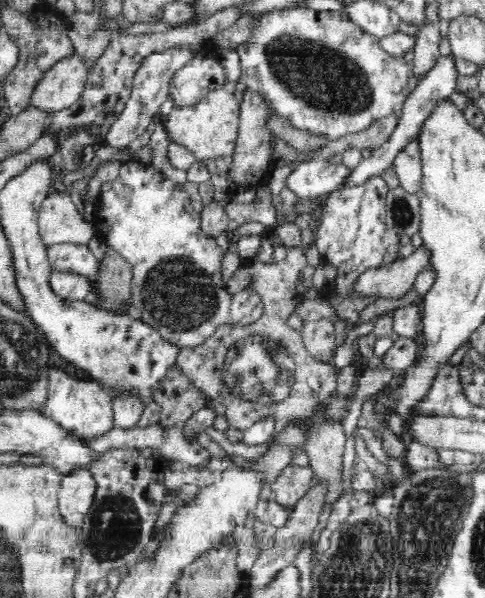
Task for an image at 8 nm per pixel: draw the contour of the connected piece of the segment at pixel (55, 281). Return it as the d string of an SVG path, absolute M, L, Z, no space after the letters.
M52 269L47 279L49 291L61 297L64 302L76 303L84 300L90 293L90 283L85 277L80 277L74 273L59 272Z

